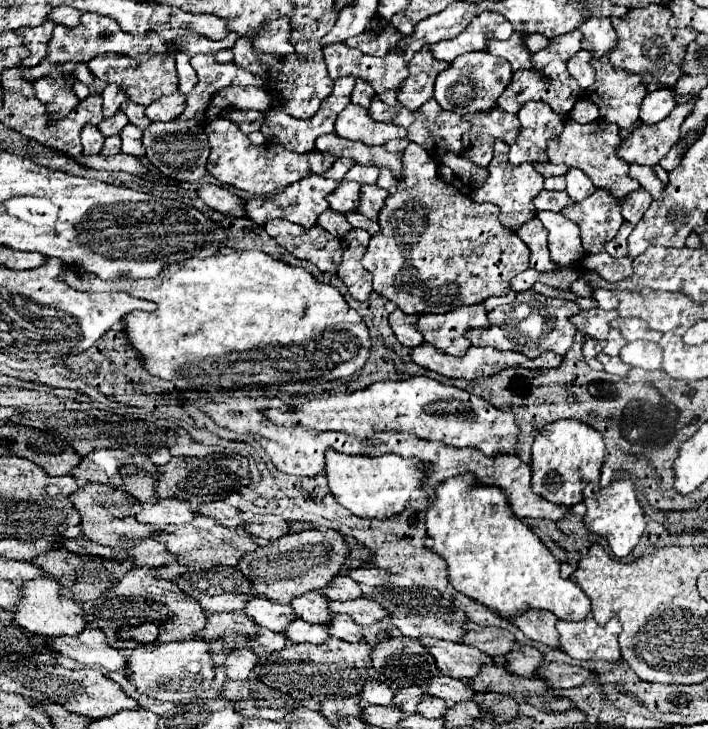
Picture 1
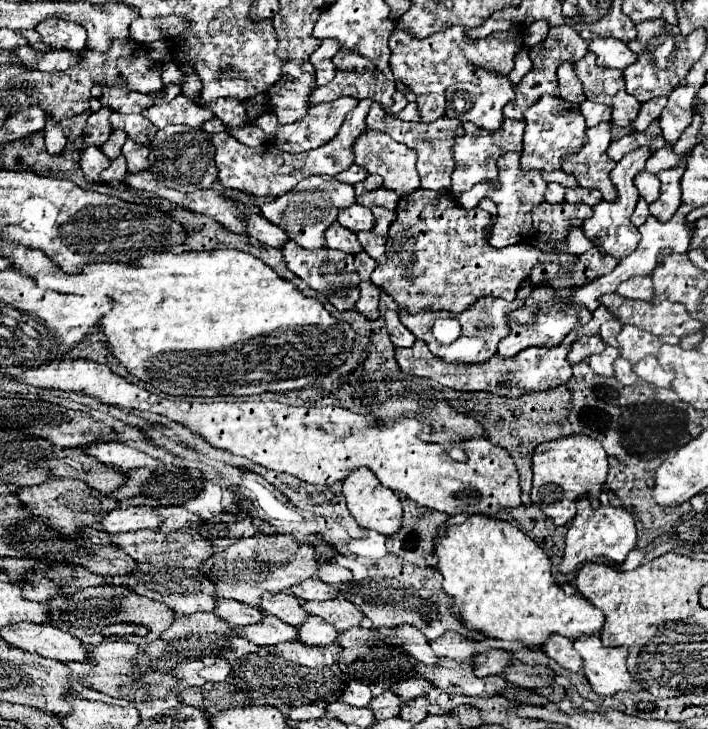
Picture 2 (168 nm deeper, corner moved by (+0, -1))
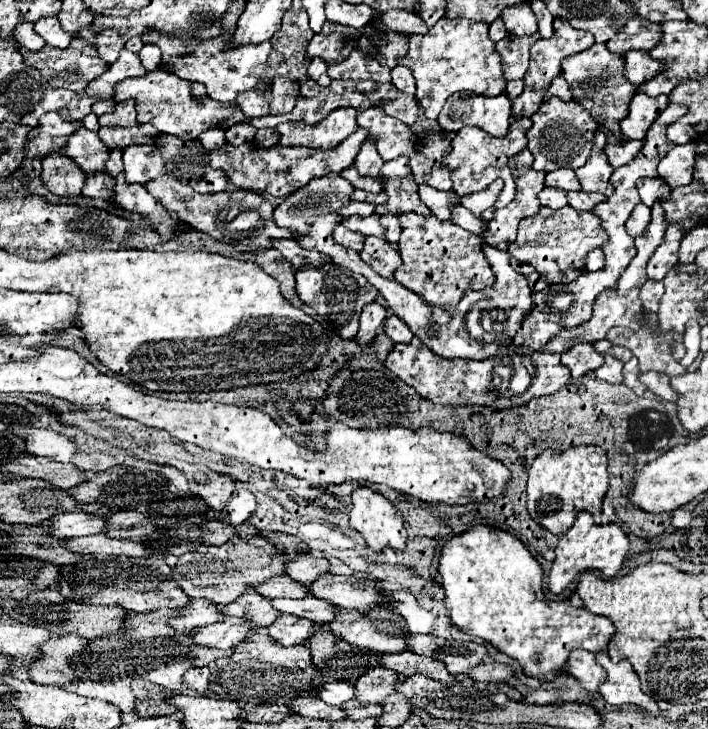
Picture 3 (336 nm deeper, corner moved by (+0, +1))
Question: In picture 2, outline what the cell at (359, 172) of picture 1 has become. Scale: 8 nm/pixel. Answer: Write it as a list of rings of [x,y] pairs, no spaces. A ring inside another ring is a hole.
[[[369,174],[361,184],[355,184],[355,194],[361,196],[363,192],[373,190],[373,188],[379,188],[379,186],[381,186],[381,176],[373,176],[373,174]]]

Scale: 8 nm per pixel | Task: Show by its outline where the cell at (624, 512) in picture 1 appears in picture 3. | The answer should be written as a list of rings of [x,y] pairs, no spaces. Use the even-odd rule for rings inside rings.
[[[581,512],[575,524],[567,530],[567,534],[563,534],[557,542],[555,560],[549,572],[549,586],[547,586],[549,592],[561,594],[573,582],[573,578],[583,572],[601,572],[605,578],[613,578],[619,572],[627,550],[629,550],[629,538],[617,524],[597,526],[591,514]]]

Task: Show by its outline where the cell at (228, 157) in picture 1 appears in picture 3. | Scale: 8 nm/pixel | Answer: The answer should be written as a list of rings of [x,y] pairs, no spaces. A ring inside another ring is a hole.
[[[357,128],[355,134],[351,134],[347,140],[341,142],[341,146],[333,150],[287,148],[287,146],[275,146],[267,150],[263,146],[257,146],[257,142],[247,142],[241,146],[225,144],[219,150],[213,150],[209,156],[211,156],[211,166],[225,170],[225,174],[237,188],[285,198],[293,194],[293,190],[299,190],[301,186],[309,184],[313,178],[321,178],[327,174],[341,174],[345,168],[353,164],[357,150],[361,148],[361,142],[365,142],[365,138],[367,132]]]

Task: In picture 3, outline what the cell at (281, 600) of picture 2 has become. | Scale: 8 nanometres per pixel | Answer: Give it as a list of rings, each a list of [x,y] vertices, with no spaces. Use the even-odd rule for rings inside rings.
[[[245,592],[235,602],[221,608],[225,616],[241,618],[249,628],[263,628],[275,622],[279,612],[271,606],[271,602],[257,592]]]

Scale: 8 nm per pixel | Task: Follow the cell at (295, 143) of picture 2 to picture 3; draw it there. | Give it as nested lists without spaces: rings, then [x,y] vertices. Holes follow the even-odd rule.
[[[339,108],[331,112],[323,122],[317,126],[307,124],[291,124],[285,122],[277,126],[281,132],[281,146],[307,146],[307,148],[319,148],[319,150],[331,150],[337,144],[341,144],[353,130],[357,130],[355,122],[357,110],[353,108]]]

